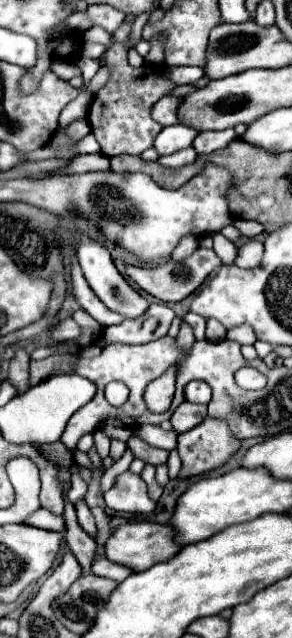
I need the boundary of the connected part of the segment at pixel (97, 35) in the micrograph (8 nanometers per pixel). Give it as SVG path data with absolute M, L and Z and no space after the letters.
M90 27L86 33L84 33L84 39L88 41L88 43L100 43L100 45L110 45L112 43L112 37L110 37L110 33L106 33L102 27Z

